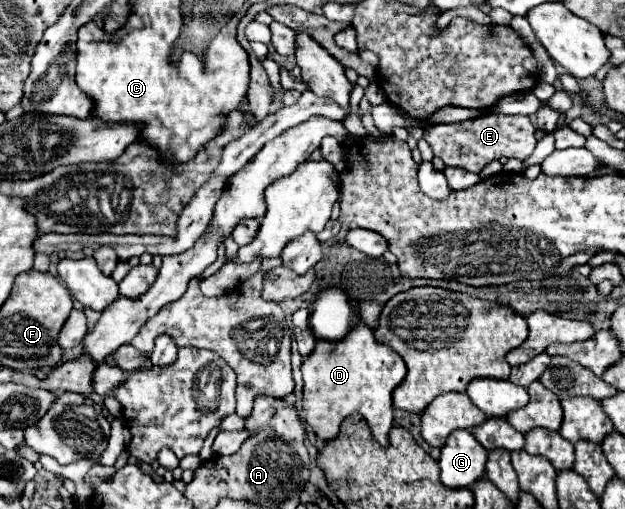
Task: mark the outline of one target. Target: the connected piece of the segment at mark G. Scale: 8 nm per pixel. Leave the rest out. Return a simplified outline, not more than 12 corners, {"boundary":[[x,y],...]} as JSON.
{"boundary":[[469,431],[441,449],[441,481],[465,489],[485,477],[487,451]]}

